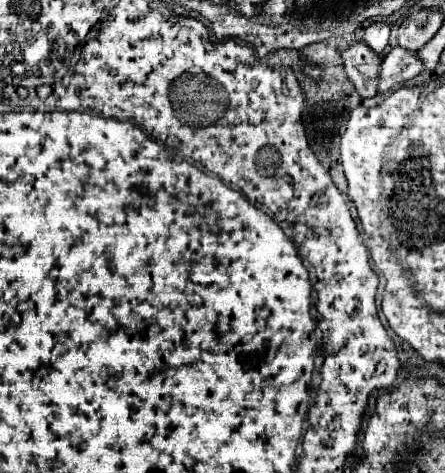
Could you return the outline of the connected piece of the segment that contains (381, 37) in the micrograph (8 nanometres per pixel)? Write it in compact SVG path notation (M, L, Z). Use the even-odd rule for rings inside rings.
M378 21L378 23L372 23L370 27L366 27L366 33L364 33L364 41L376 51L376 53L382 53L384 47L388 45L388 39L390 39L390 23L384 23L384 21Z

